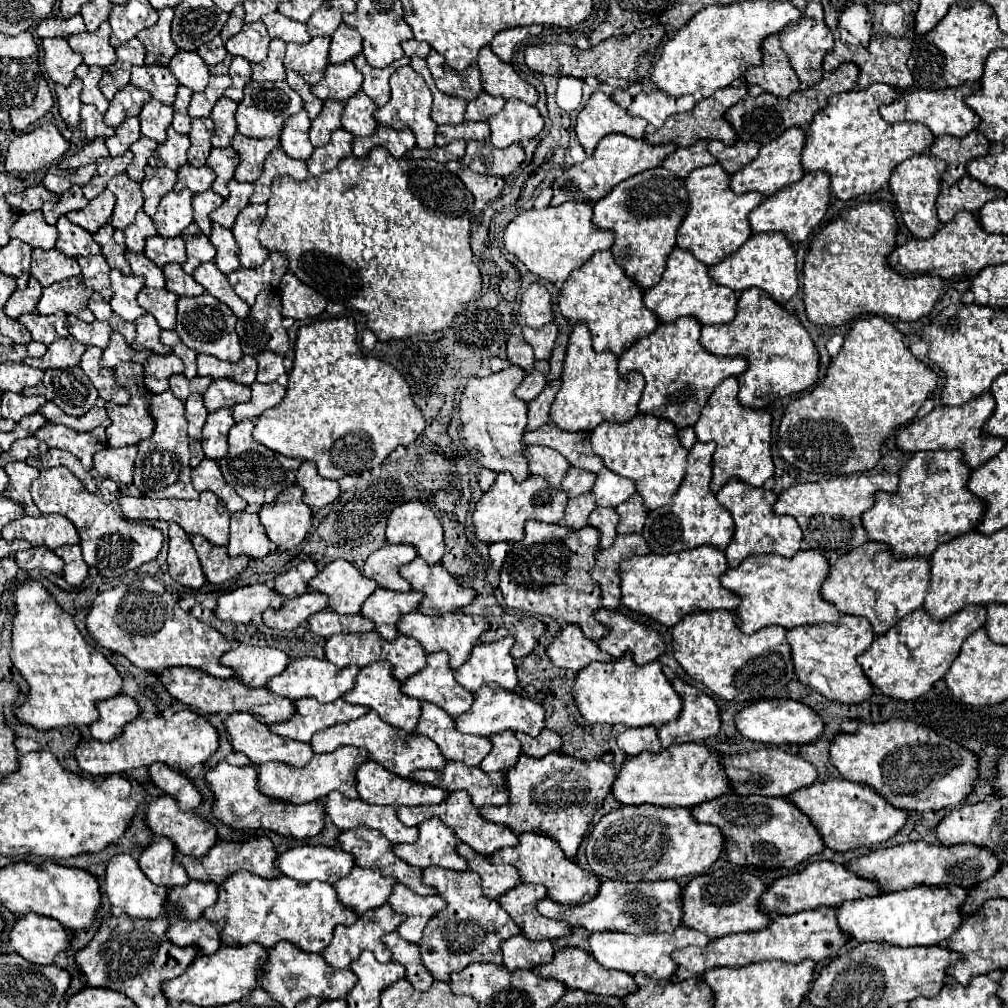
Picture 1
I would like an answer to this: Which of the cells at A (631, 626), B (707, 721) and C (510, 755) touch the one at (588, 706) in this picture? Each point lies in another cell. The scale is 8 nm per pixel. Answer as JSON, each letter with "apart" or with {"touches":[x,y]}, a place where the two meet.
{"A":{"touches":[634,660]},"B":{"touches":[682,705]},"C":"apart"}

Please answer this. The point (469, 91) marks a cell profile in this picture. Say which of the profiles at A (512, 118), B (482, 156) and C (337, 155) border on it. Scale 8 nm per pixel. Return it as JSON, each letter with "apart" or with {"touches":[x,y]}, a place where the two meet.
{"A":"apart","B":"apart","C":"apart"}

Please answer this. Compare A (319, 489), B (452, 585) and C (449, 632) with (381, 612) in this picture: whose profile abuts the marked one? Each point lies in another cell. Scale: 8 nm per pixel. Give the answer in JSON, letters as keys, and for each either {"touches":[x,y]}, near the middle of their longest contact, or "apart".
{"A":"apart","B":{"touches":[422,600]},"C":{"touches":[400,619]}}

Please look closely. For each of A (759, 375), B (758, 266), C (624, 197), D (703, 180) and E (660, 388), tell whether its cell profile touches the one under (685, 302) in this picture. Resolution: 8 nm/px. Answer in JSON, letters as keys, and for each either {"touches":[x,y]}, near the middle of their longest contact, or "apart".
{"A":{"touches":[727,321]},"B":{"touches":[720,283]},"C":{"touches":[664,270]},"D":{"touches":[692,254]},"E":{"touches":[681,317]}}

